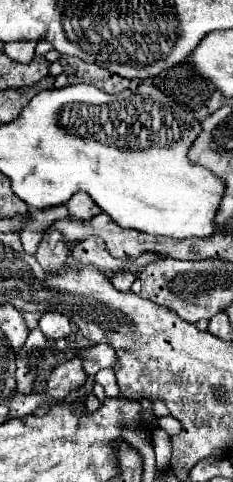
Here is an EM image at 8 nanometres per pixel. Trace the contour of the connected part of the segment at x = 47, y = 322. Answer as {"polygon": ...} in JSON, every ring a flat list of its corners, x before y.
{"polygon":[[47,312,41,316,39,320,39,330,49,338,49,340,57,340,57,338,67,338,71,332,71,326,67,322,67,318,63,318,63,314,55,314,55,312]]}

